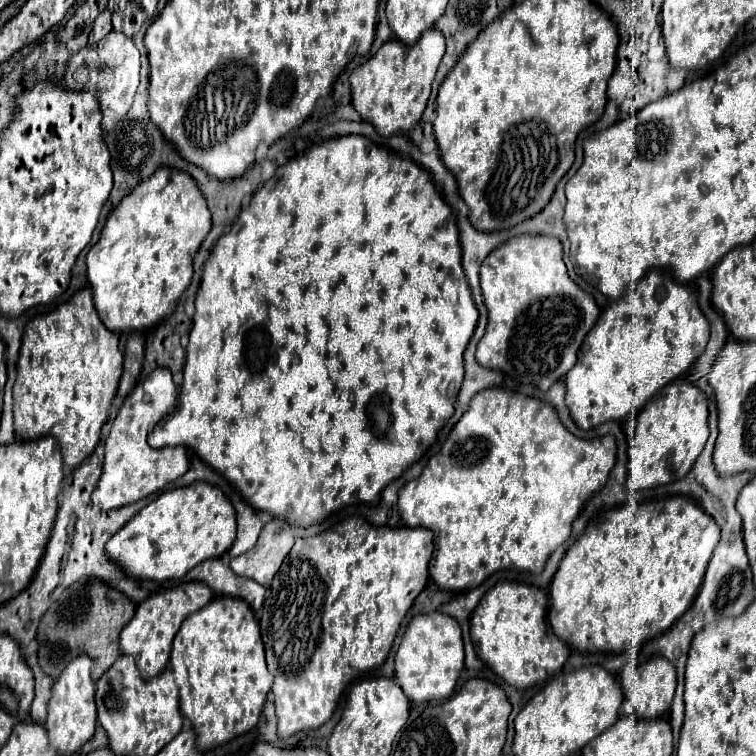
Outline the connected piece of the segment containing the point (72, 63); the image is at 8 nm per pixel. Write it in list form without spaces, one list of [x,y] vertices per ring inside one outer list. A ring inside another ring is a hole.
[[[111,31],[97,45],[87,45],[77,55],[71,55],[65,73],[67,89],[97,91],[101,113],[103,113],[103,121],[101,121],[103,131],[111,131],[117,125],[117,121],[121,121],[127,115],[137,85],[139,85],[139,49],[131,41],[131,37],[117,31]]]

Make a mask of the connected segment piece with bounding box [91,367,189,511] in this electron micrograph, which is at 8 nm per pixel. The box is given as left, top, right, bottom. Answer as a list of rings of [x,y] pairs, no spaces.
[[[165,367],[155,369],[123,401],[123,405],[113,421],[113,427],[109,431],[109,437],[105,441],[103,473],[91,495],[91,501],[95,507],[109,511],[109,509],[131,505],[135,501],[141,501],[143,497],[149,497],[149,495],[165,489],[169,483],[177,481],[181,475],[187,473],[189,459],[187,459],[185,447],[153,449],[147,443],[151,429],[173,413],[175,401],[177,401],[177,387],[171,379],[171,371]]]

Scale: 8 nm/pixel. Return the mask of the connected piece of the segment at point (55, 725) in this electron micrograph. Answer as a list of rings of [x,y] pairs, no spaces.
[[[79,655],[67,663],[61,677],[53,685],[53,695],[49,701],[49,717],[47,731],[49,743],[57,753],[75,753],[81,749],[95,733],[97,725],[97,709],[95,709],[95,681],[91,679],[93,661],[87,655]]]

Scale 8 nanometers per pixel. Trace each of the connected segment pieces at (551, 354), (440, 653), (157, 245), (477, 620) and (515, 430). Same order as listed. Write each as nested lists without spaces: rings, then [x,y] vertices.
[[[519,235],[509,239],[485,257],[481,265],[481,289],[489,311],[489,323],[477,345],[477,361],[489,369],[501,369],[521,383],[537,385],[541,391],[547,391],[555,381],[561,381],[575,365],[577,351],[599,317],[595,299],[569,279],[561,241],[543,235]]]
[[[421,613],[407,625],[395,653],[395,679],[411,703],[441,701],[451,697],[463,669],[463,639],[459,623],[445,613]]]
[[[159,167],[149,179],[143,179],[121,203],[111,211],[101,231],[101,239],[87,253],[87,277],[93,289],[97,313],[109,331],[149,329],[163,321],[175,309],[181,293],[189,287],[193,277],[193,257],[199,251],[205,235],[211,229],[211,215],[205,197],[197,189],[191,175]]]
[[[511,581],[497,583],[485,593],[471,617],[471,639],[475,653],[499,677],[517,689],[547,681],[571,655],[569,645],[549,627],[547,613],[549,599],[541,587]]]
[[[489,387],[489,389],[479,391],[471,399],[467,413],[463,413],[463,417],[451,429],[451,433],[449,433],[447,441],[443,443],[441,451],[429,459],[429,463],[425,465],[423,473],[417,479],[409,481],[407,485],[403,485],[399,489],[399,513],[401,513],[401,519],[403,519],[403,523],[407,527],[423,525],[423,527],[429,527],[431,531],[435,531],[437,551],[435,551],[435,559],[431,561],[431,577],[445,591],[475,589],[491,573],[495,573],[499,569],[507,569],[507,567],[515,567],[515,569],[521,569],[521,571],[531,571],[531,573],[541,573],[547,557],[569,537],[571,523],[577,517],[581,505],[605,485],[605,481],[609,477],[609,471],[615,465],[615,455],[617,455],[617,443],[615,443],[613,435],[605,435],[585,441],[585,439],[571,435],[565,429],[565,425],[559,421],[557,411],[555,411],[553,405],[549,405],[549,403],[545,403],[541,399],[535,399],[535,397],[527,397],[527,395],[521,395],[521,393],[505,391],[501,387]]]

